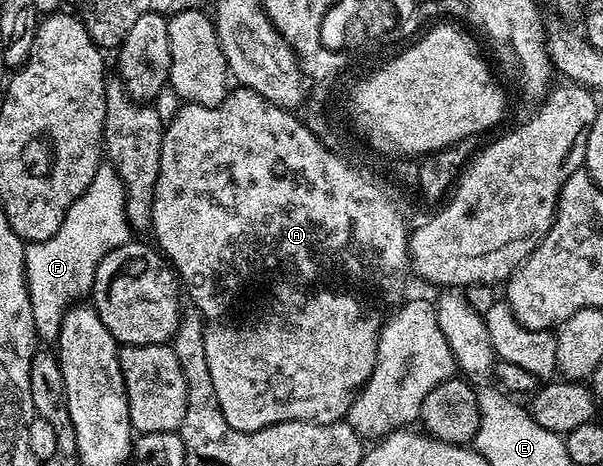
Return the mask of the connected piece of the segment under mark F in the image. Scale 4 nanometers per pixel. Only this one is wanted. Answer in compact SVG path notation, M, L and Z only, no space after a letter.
M103 163L98 167L91 187L87 187L87 191L83 191L83 195L79 195L79 199L75 199L75 203L71 203L59 231L55 231L55 235L51 235L51 239L34 241L25 246L25 278L29 284L29 298L38 338L45 340L46 337L49 340L46 342L56 342L65 312L74 303L80 302L84 298L81 297L84 293L86 296L92 290L95 271L99 267L103 255L107 255L107 251L125 244L130 237L129 220L125 214L125 188L121 180L117 178L113 166Z

